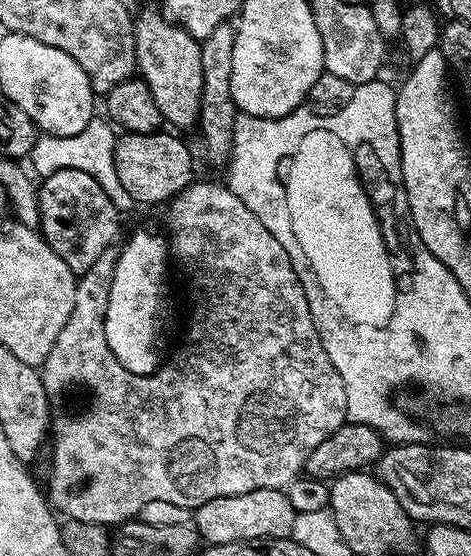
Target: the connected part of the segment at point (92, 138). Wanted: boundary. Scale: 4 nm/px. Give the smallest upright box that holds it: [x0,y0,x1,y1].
[30,119,130,211]

